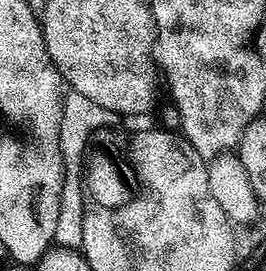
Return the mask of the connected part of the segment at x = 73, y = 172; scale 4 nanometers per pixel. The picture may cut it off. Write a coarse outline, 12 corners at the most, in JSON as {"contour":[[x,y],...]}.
{"contour":[[65,90],[55,242],[82,248],[86,156],[118,116]]}

